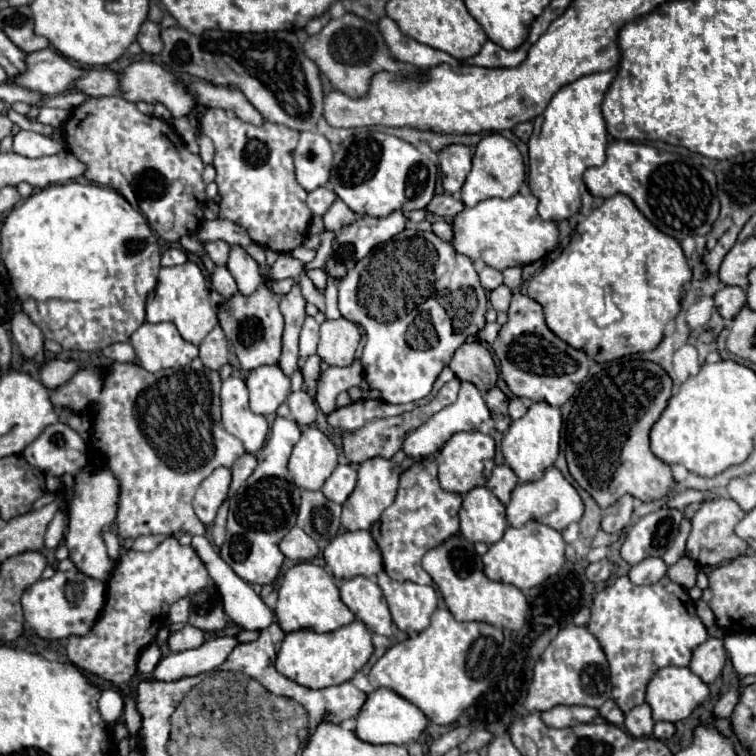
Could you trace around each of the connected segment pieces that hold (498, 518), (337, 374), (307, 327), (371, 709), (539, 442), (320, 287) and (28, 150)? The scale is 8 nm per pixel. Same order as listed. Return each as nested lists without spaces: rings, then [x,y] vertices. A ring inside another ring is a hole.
[[[484,486],[470,490],[462,498],[458,518],[464,538],[470,542],[484,542],[488,546],[498,542],[508,526],[504,504]]]
[[[359,325],[357,327],[361,333],[361,341],[354,361],[346,368],[330,366],[320,374],[318,388],[316,388],[316,402],[324,414],[330,414],[336,410],[336,396],[340,392],[350,390],[352,386],[358,386],[362,382],[363,368],[360,358],[366,343],[366,333]]]
[[[308,316],[304,326],[302,326],[302,334],[300,334],[300,356],[308,358],[312,354],[316,354],[316,344],[318,344],[318,322]]]
[[[380,688],[366,698],[362,712],[358,716],[356,734],[358,734],[358,738],[362,738],[364,742],[370,742],[370,744],[408,744],[408,742],[418,740],[418,736],[424,732],[426,724],[428,724],[428,718],[424,716],[424,712],[418,706],[404,700],[394,690]]]
[[[534,402],[522,418],[512,420],[501,442],[501,451],[506,458],[506,464],[516,472],[520,482],[534,482],[542,478],[546,468],[554,466],[554,460],[558,458],[560,450],[560,430],[562,430],[560,408],[554,408],[548,402]]]
[[[308,270],[306,274],[308,274],[308,278],[312,280],[312,284],[316,286],[316,290],[324,294],[324,290],[326,290],[326,278],[328,278],[328,276],[326,276],[322,270]]]
[[[18,132],[14,136],[14,146],[12,150],[16,154],[28,156],[28,158],[40,158],[40,156],[50,156],[50,154],[58,154],[62,150],[62,146],[50,138],[44,138],[36,132]]]

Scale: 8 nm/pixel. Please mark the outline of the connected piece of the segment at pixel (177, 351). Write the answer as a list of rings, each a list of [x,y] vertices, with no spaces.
[[[144,322],[132,336],[138,364],[148,372],[174,366],[188,366],[198,356],[198,346],[186,342],[174,324]]]

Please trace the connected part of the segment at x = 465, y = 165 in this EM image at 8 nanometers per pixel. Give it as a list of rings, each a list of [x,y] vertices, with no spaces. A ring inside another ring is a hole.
[[[454,144],[444,148],[442,152],[438,152],[438,162],[442,168],[442,186],[446,192],[454,194],[460,192],[468,172],[470,172],[470,150],[468,146],[462,144]]]

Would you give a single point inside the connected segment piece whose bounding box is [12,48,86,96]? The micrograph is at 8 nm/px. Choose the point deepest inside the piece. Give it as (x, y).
(47, 71)

